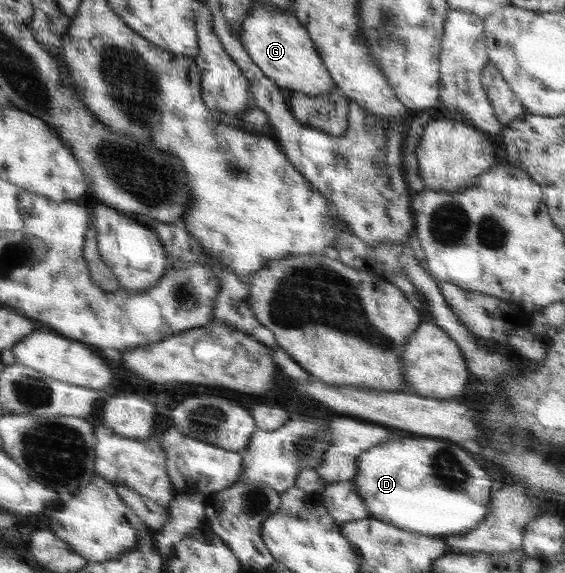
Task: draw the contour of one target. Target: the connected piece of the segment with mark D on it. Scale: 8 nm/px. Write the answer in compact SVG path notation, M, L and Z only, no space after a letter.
M402 439L388 441L358 455L358 473L351 481L367 505L370 516L418 535L468 532L486 517L496 489L488 471L478 463L473 449L451 439Z

